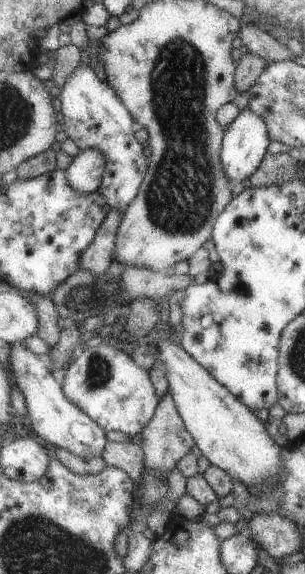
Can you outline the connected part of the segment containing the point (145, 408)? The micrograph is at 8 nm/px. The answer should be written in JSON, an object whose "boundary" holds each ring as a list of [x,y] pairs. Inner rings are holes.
{"boundary":[[[101,343],[82,347],[60,379],[65,396],[104,431],[117,430],[133,437],[147,426],[160,401],[149,371],[141,368],[130,354]]]}

